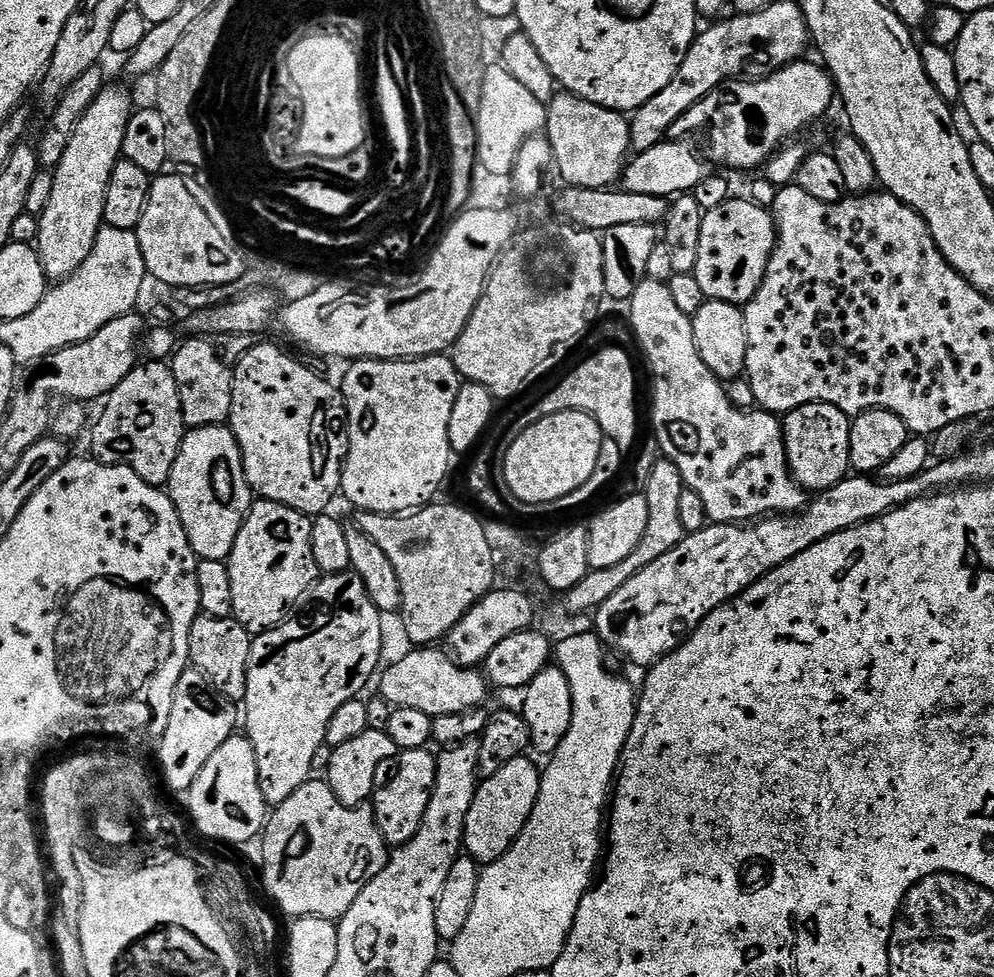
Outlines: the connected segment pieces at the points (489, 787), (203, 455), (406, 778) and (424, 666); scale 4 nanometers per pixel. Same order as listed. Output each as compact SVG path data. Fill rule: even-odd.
M527 755L514 758L514 762L506 762L498 774L479 781L470 814L466 814L463 851L481 866L492 864L502 858L506 850L510 850L534 810L540 789L541 769L528 759Z
M215 424L185 431L166 491L178 510L197 558L227 561L254 503L254 493L248 487L240 447L231 427Z
M428 748L400 752L394 764L396 773L377 787L370 801L370 807L376 815L376 825L384 836L385 844L399 846L410 842L410 838L418 834L424 821L426 806L430 806L430 798L436 781L437 759L437 753L435 751L432 753L432 750Z
M432 646L413 647L408 650L412 652L406 653L401 660L394 661L388 669L385 667L378 676L378 695L393 708L422 710L422 714L431 717L458 714L458 710L481 707L485 703L485 677L479 671L463 668L447 651L436 650Z

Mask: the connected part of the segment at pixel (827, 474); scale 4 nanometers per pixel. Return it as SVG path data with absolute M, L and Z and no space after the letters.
M807 404L787 413L782 423L788 471L801 488L819 494L849 475L852 420L845 412L838 410L838 406Z

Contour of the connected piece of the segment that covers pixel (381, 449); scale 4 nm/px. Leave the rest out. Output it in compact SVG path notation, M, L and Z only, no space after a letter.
M441 354L417 360L358 360L347 368L342 395L348 408L348 456L340 479L342 496L360 512L377 512L383 516L415 512L433 503L454 459L448 427L450 410L454 410L454 398L458 398L462 383L456 363Z

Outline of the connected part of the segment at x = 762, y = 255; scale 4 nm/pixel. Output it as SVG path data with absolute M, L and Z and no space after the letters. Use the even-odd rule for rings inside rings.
M729 198L722 206L704 213L702 239L698 242L698 262L694 274L698 278L698 286L702 286L705 298L743 306L752 301L764 281L766 266L776 245L776 221L769 209L758 206L751 198L736 199Z

